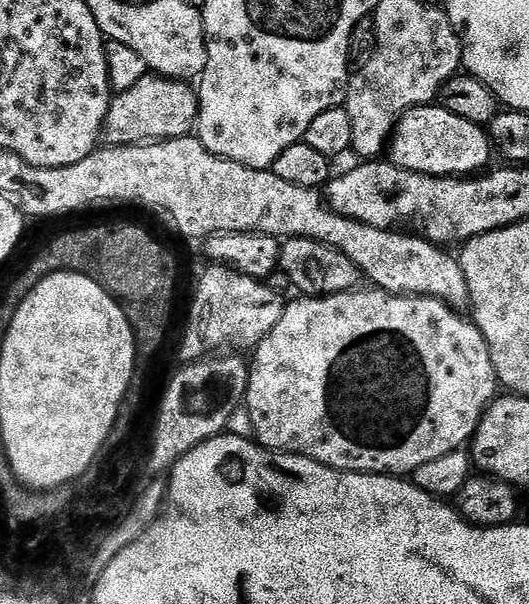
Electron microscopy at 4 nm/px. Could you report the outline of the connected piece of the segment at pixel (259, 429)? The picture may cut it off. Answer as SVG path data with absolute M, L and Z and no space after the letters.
M377 289L362 290L321 297L298 297L295 303L287 302L282 308L280 321L276 321L276 329L272 329L272 333L268 333L268 337L253 348L254 360L251 358L248 363L250 380L246 386L244 406L252 419L253 438L269 451L303 455L338 471L367 471L370 475L410 477L416 469L420 469L420 465L436 457L444 457L444 453L461 451L471 442L482 415L499 394L500 384L492 365L492 353L488 353L488 341L484 341L480 329L469 318L461 319L458 316L461 314L455 308L438 299L390 295Z

